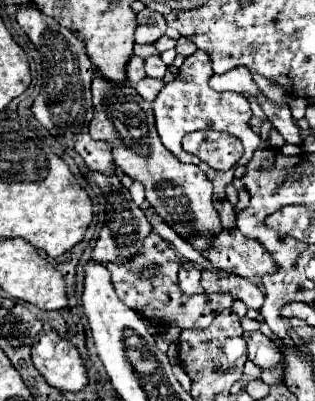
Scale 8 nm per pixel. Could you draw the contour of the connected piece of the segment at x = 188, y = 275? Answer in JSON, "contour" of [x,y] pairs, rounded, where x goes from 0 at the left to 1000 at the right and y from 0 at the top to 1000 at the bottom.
{"contour":[[[610,663],[603,673],[571,668],[565,708],[571,708],[571,728],[590,733],[590,738],[616,738],[616,733],[648,728],[648,723],[635,718],[635,673],[616,668],[616,663]]]}

